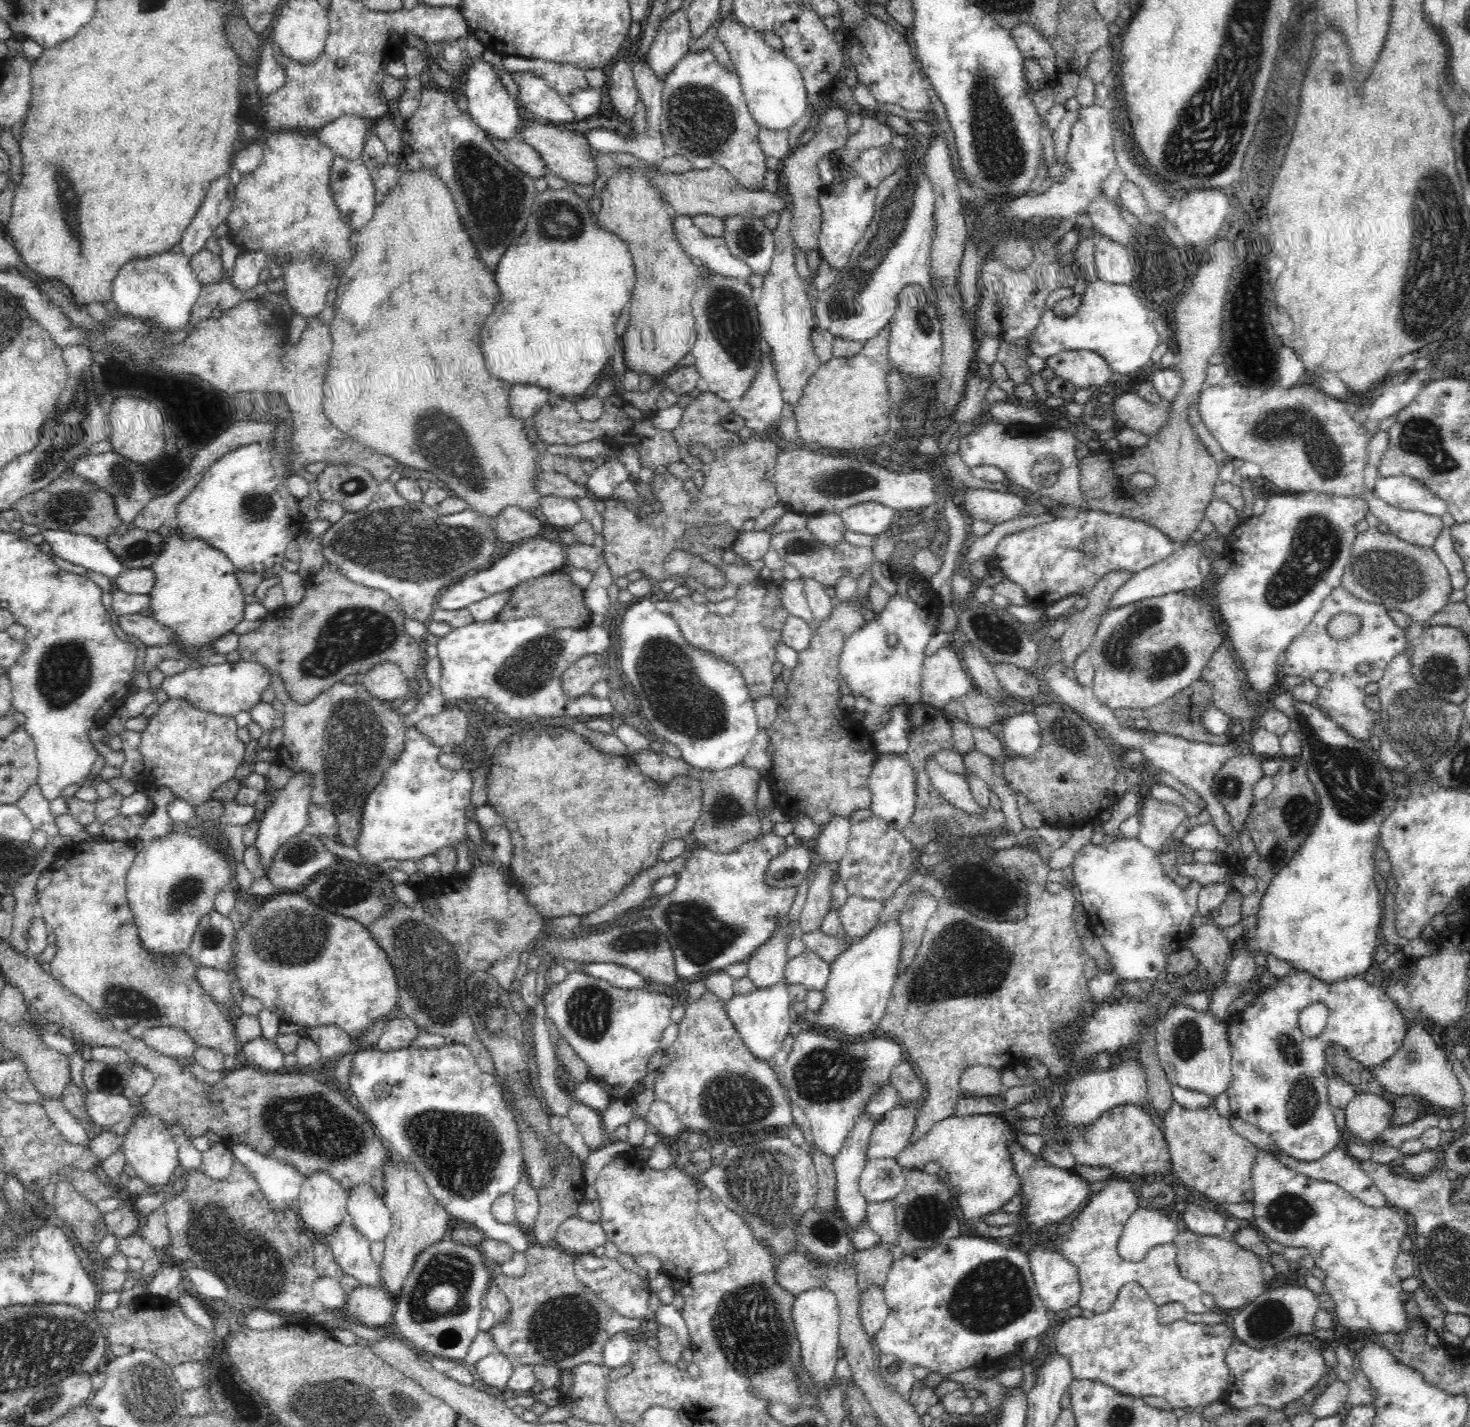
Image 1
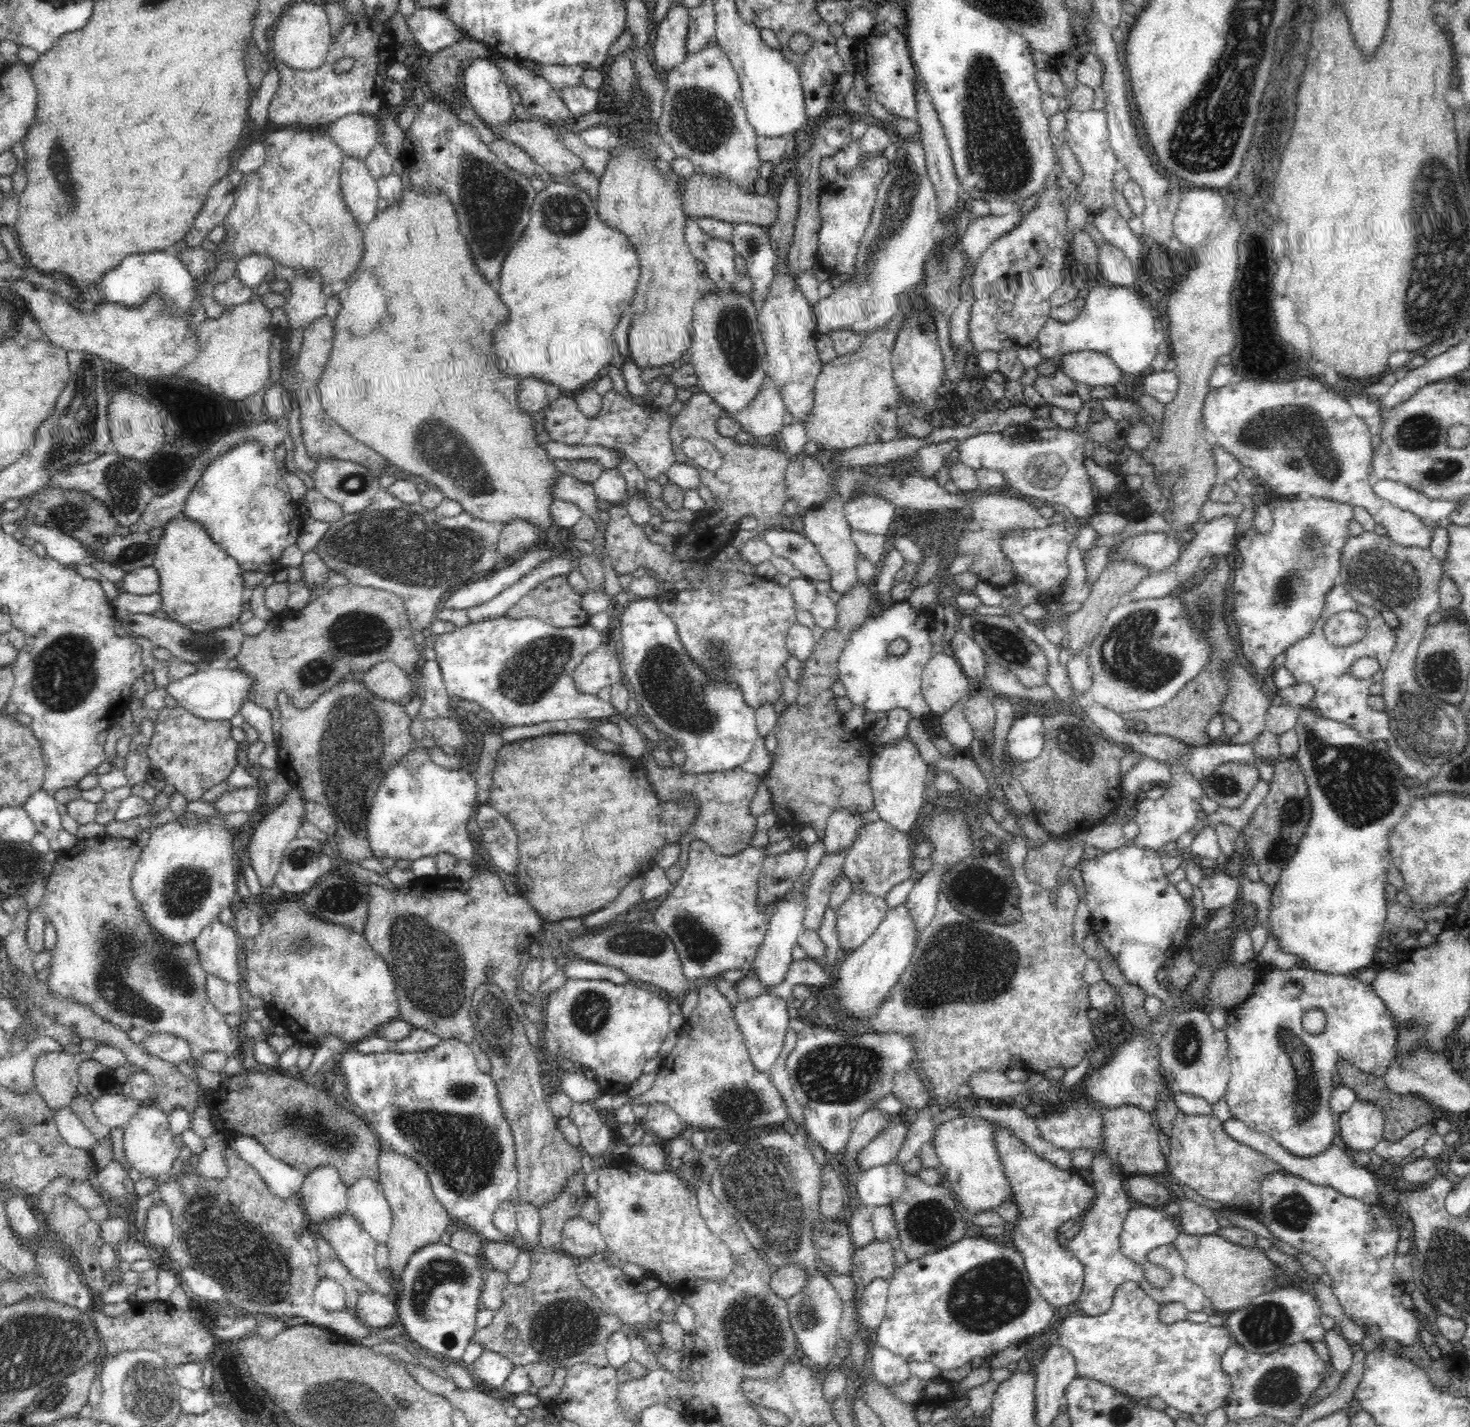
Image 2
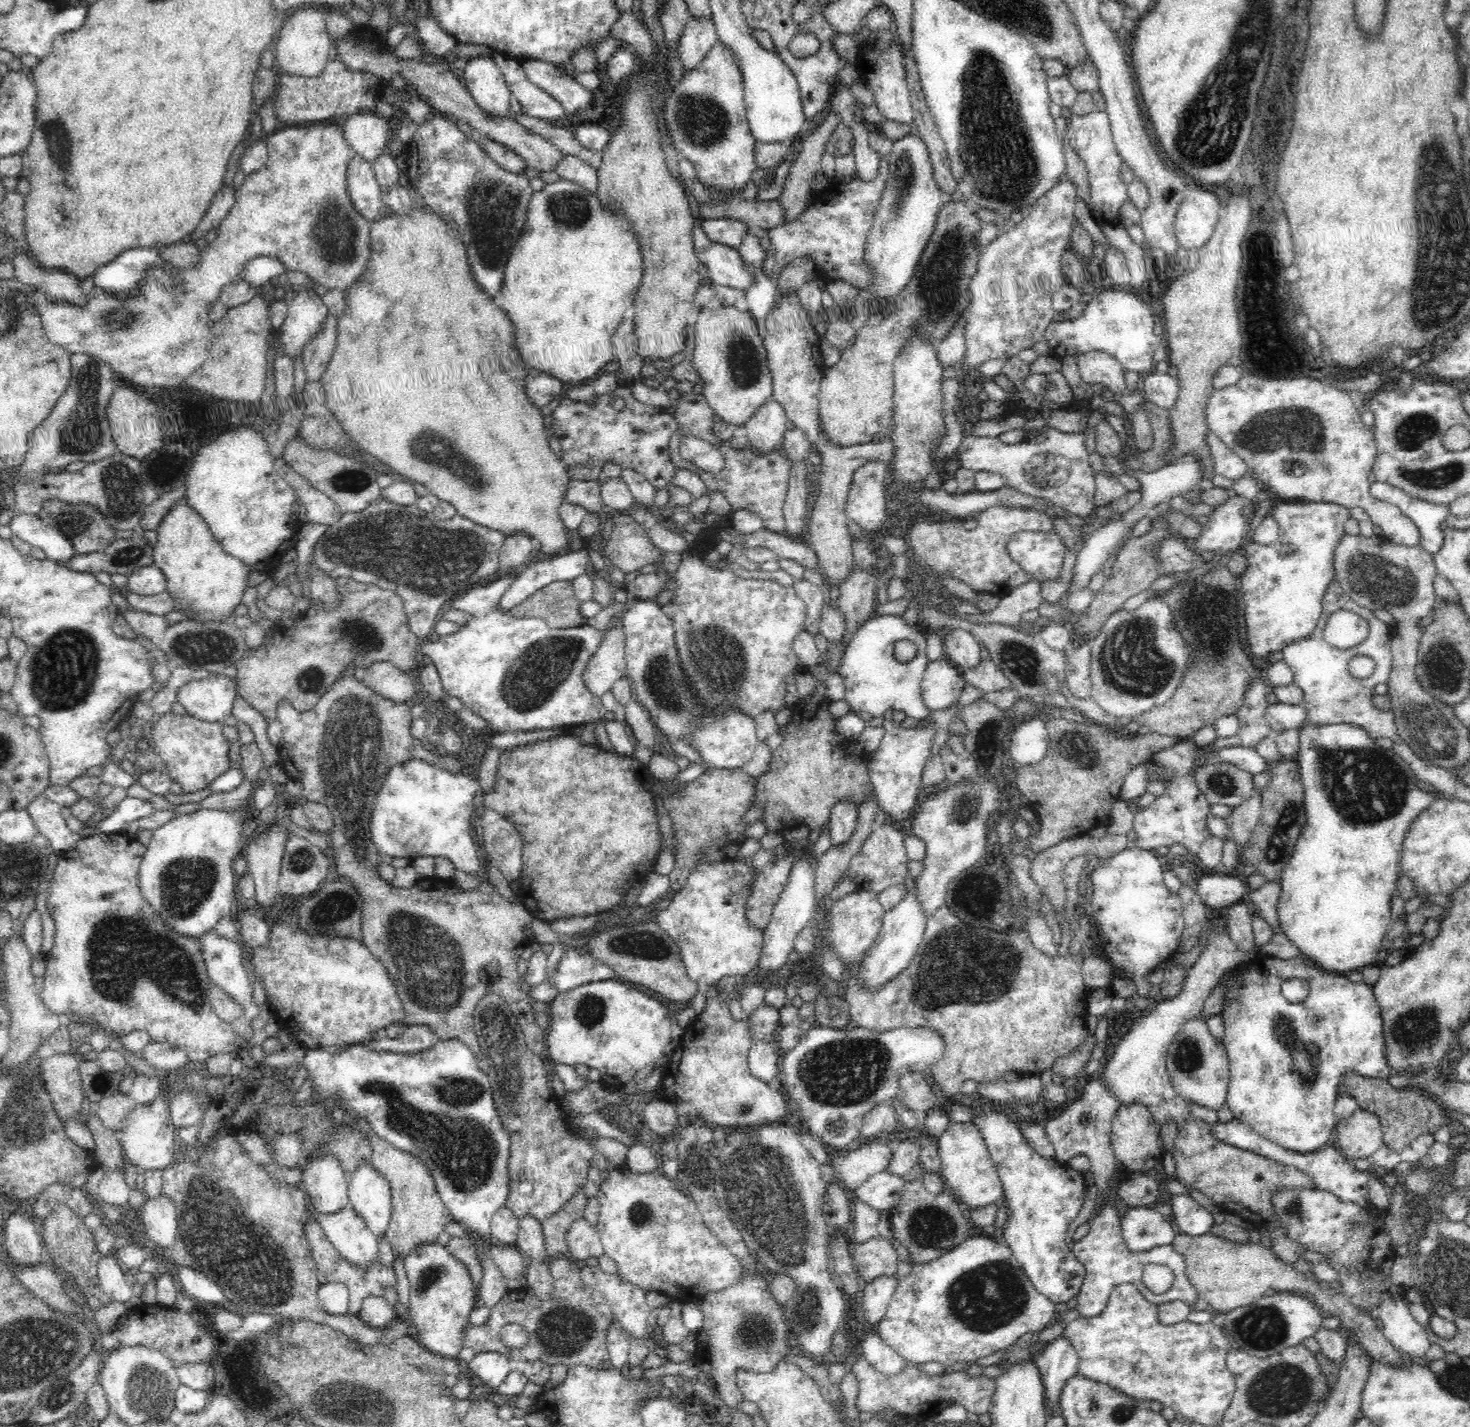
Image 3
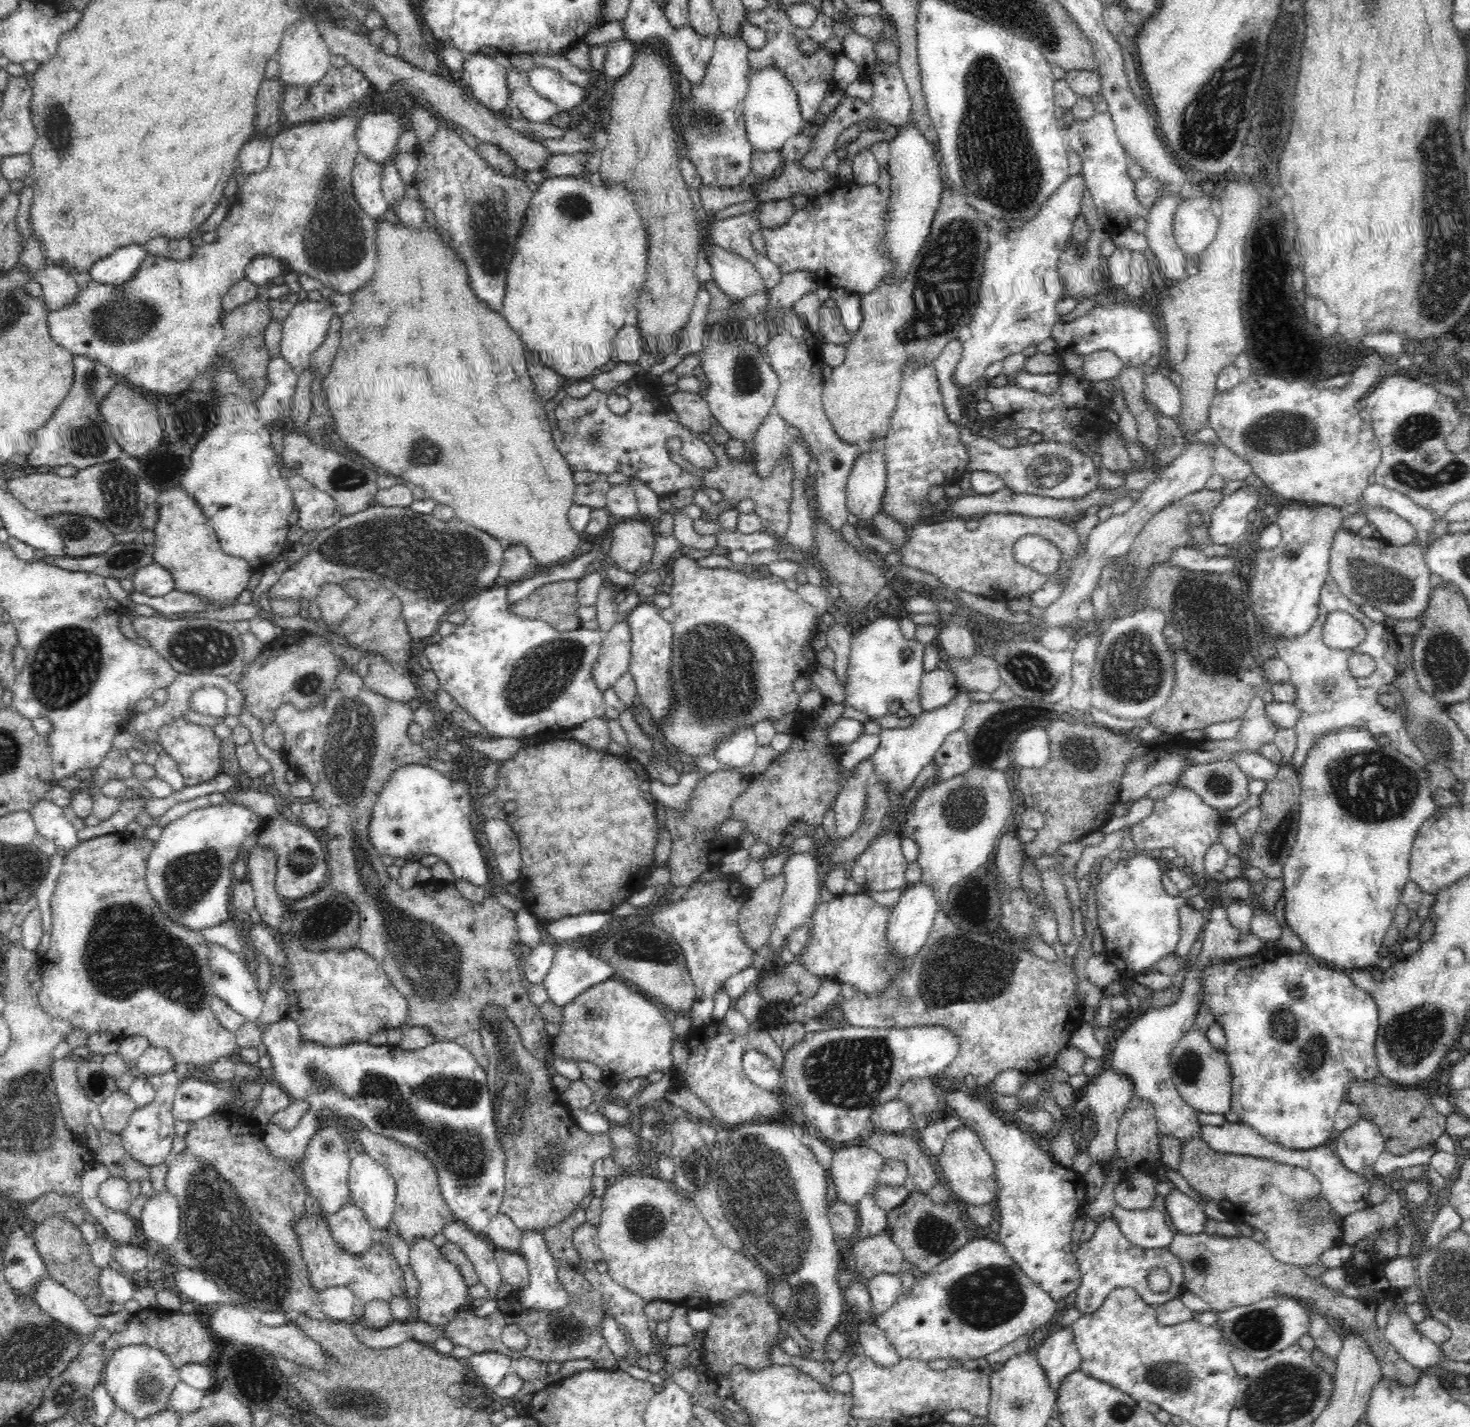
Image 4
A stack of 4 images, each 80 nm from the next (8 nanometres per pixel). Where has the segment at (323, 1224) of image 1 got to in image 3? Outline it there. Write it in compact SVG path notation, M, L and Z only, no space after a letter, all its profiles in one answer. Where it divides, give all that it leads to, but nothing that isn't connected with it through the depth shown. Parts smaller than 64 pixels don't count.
M320 1154L302 1169L300 1186L319 1214L336 1214L349 1206L348 1180L336 1157Z

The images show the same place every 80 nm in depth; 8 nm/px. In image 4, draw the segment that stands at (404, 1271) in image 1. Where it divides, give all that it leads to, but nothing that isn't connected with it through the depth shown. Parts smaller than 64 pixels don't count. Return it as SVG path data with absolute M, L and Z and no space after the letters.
M365 1126L358 1128L357 1131L355 1139L362 1144L365 1152L379 1165L388 1169L388 1173L396 1181L396 1207L387 1229L390 1235L399 1235L411 1247L422 1238L431 1240L434 1236L441 1234L448 1224L455 1221L452 1210L449 1210L441 1195L436 1167L424 1157L424 1154L418 1149L401 1145L390 1137L374 1134Z

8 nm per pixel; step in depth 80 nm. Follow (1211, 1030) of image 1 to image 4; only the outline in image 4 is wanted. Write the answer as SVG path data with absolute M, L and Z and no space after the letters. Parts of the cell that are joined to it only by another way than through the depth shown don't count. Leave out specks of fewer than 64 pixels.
M1190 1028L1184 1033L1176 1046L1174 1046L1170 1063L1172 1063L1172 1080L1180 1096L1184 1099L1184 1102L1188 1106L1191 1106L1197 1113L1206 1112L1206 1114L1225 1115L1232 1111L1232 1081L1227 1053L1225 1050L1222 1050L1222 1052L1214 1050L1204 1032L1197 1028Z

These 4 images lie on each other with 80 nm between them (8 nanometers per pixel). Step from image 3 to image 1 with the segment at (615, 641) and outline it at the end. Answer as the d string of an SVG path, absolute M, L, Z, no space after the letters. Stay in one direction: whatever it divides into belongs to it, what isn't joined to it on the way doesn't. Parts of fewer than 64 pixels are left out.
M586 655L564 670L562 689L566 695L576 698L588 694L592 684L598 680L604 679L609 682L610 674L610 669L602 669L600 659L596 655Z

